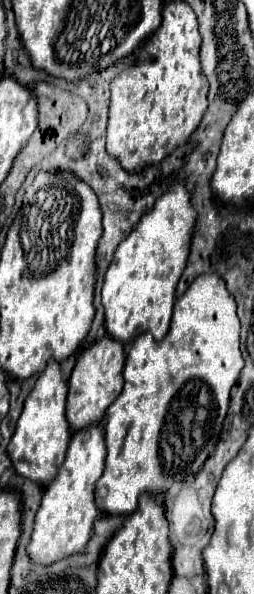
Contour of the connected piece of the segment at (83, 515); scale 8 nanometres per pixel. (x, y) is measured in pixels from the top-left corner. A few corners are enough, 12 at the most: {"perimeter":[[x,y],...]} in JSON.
{"perimeter":[[73,432],[27,552],[53,564],[83,552],[97,518],[105,432]]}

